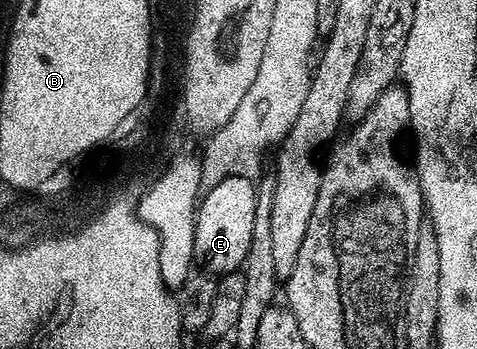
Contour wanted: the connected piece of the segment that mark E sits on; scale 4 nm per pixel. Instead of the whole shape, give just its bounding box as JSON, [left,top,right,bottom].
[194,175,256,277]

